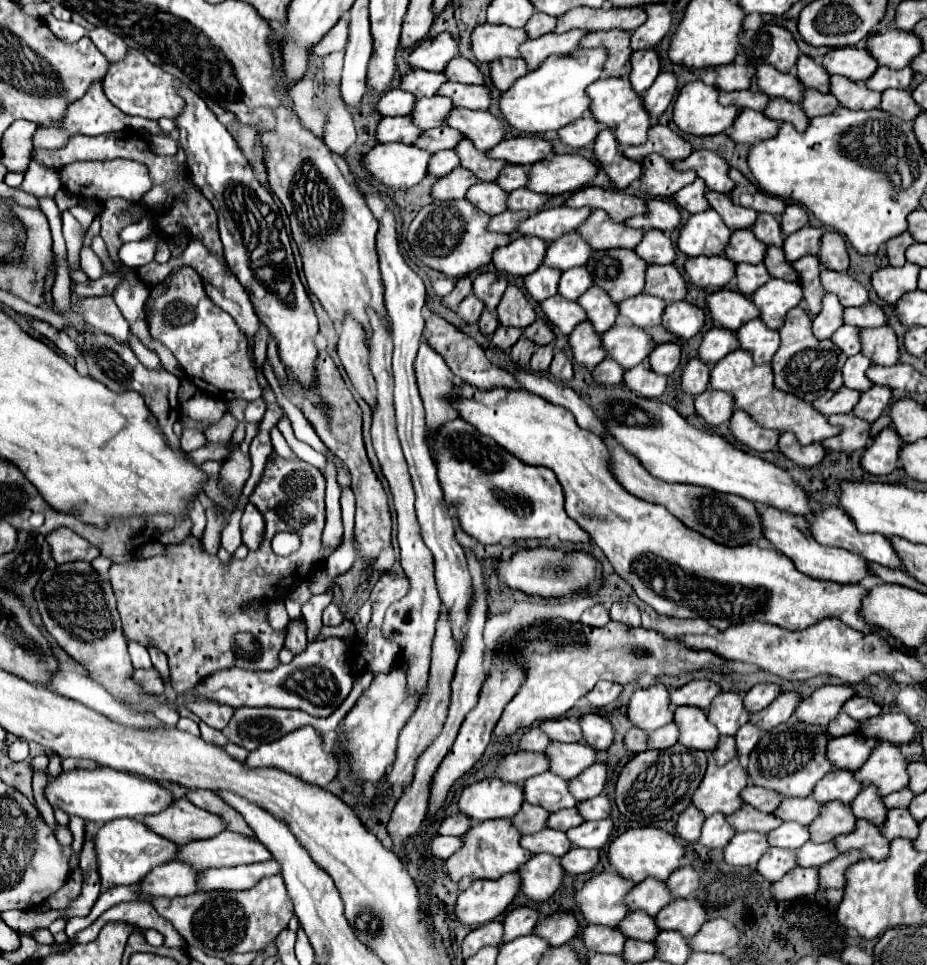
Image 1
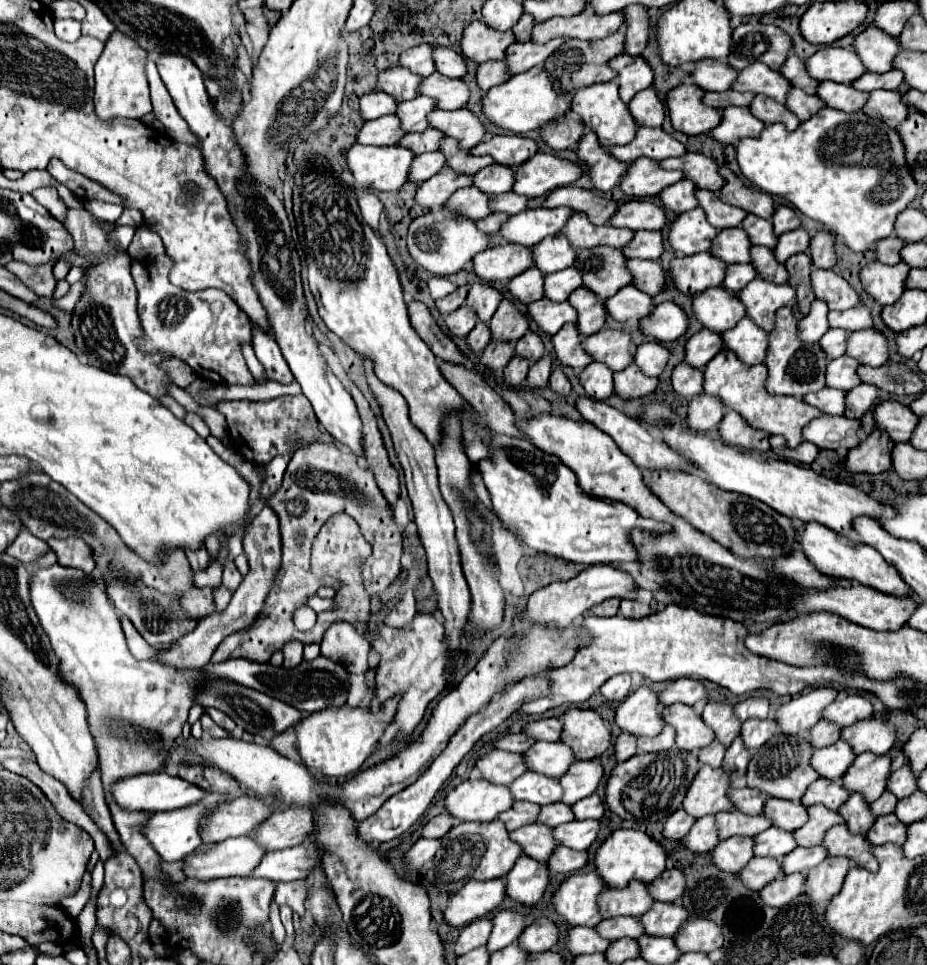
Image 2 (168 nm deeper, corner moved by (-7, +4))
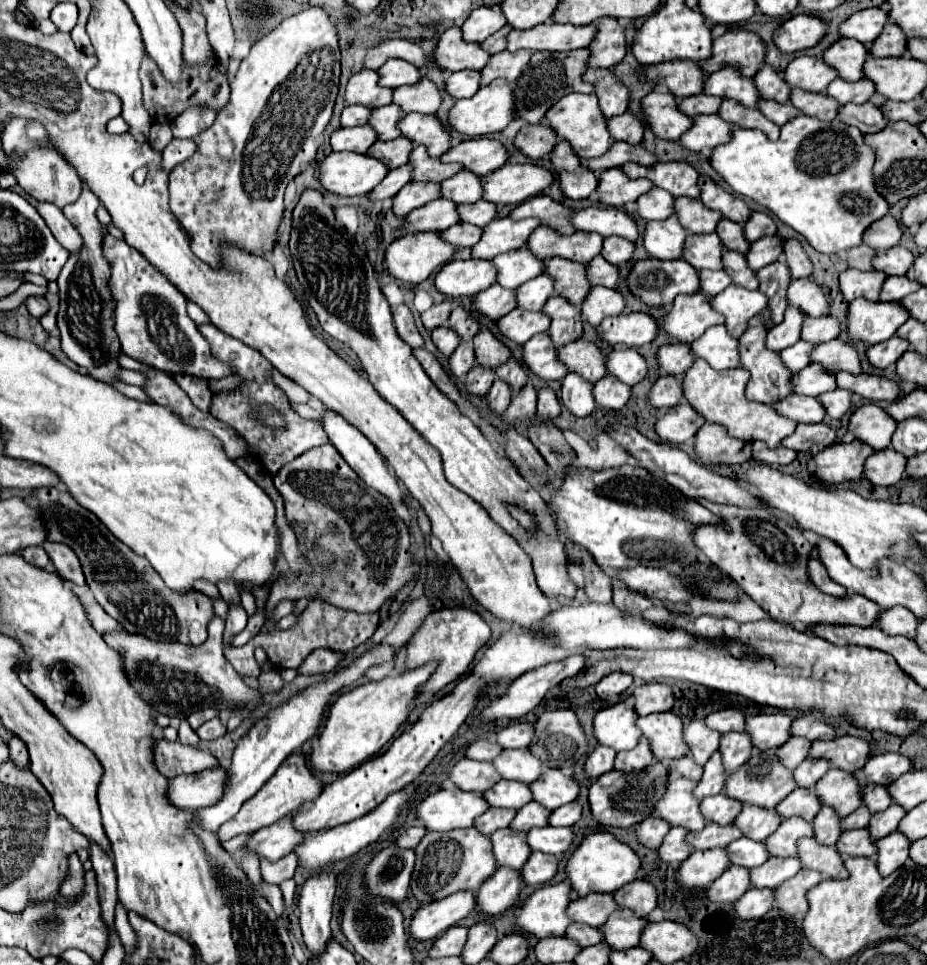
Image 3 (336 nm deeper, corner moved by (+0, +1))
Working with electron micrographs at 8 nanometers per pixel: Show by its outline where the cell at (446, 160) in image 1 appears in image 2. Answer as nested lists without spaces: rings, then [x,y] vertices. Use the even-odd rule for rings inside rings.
[[[442,152],[418,154],[412,164],[412,176],[408,180],[424,182],[424,180],[432,178],[436,172],[440,172],[444,166],[446,166],[446,156]]]

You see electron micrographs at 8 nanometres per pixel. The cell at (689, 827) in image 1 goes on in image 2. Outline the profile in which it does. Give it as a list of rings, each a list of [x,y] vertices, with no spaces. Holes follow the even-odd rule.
[[[682,808],[676,810],[672,816],[668,816],[666,824],[664,824],[664,836],[666,838],[672,838],[672,840],[682,840],[684,836],[688,836],[690,828],[694,826],[696,818],[690,816],[688,812],[684,812]]]

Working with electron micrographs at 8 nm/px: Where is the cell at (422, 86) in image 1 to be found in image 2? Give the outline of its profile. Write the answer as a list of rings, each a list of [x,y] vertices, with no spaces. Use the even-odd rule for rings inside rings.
[[[402,66],[390,68],[378,76],[378,90],[384,90],[384,92],[396,96],[398,100],[412,100],[412,98],[420,96],[420,92],[418,92],[420,84],[422,84],[422,76],[410,72],[408,68],[402,68]]]

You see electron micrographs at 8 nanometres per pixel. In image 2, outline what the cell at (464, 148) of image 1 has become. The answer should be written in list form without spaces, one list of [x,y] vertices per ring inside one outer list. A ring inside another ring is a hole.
[[[444,138],[444,144],[440,144],[440,152],[448,156],[448,166],[460,174],[476,174],[478,170],[496,164],[492,156],[472,156],[468,150],[462,150],[458,146],[458,140],[454,138]]]

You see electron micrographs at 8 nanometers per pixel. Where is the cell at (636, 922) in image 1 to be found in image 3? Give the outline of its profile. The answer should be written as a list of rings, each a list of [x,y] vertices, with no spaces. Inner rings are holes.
[[[571,923],[565,931],[565,937],[567,939],[573,939],[579,947],[589,947],[589,945],[597,945],[601,943],[601,931],[589,927],[589,925],[583,925],[583,923]]]

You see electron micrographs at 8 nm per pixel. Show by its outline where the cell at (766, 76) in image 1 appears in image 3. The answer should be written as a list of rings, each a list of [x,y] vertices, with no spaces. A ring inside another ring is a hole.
[[[723,67],[721,71],[707,75],[703,81],[703,93],[723,99],[735,99],[743,107],[757,107],[759,101],[753,79],[745,79],[739,71],[733,71],[733,67]]]

